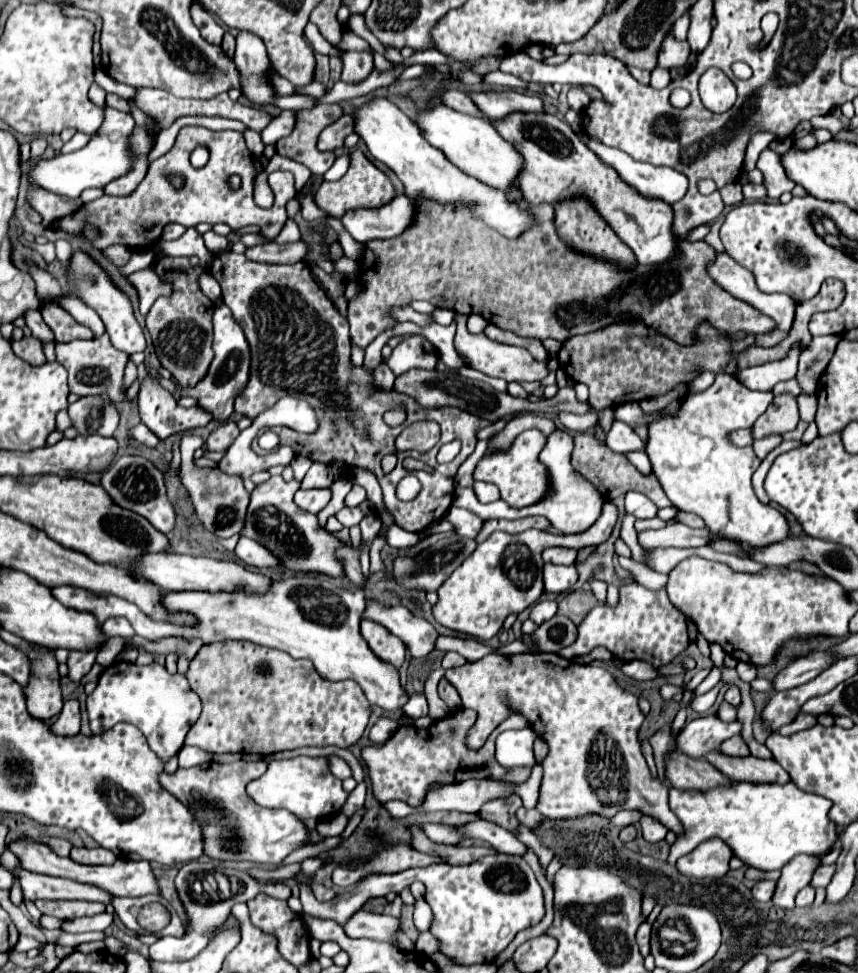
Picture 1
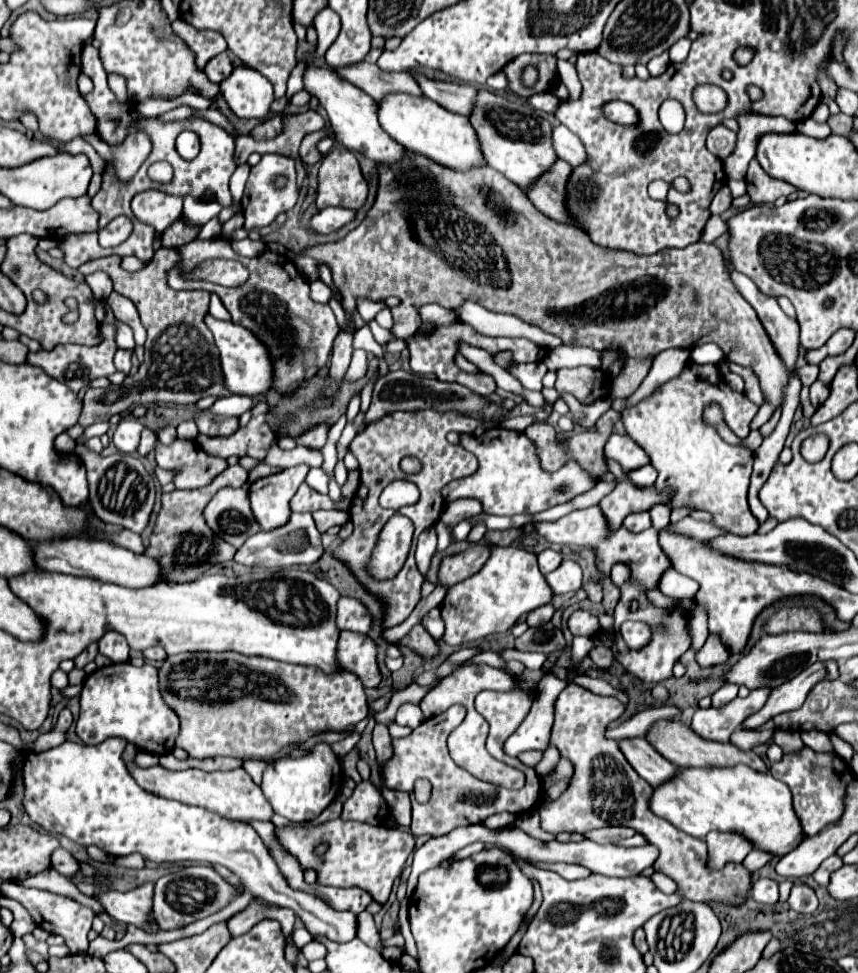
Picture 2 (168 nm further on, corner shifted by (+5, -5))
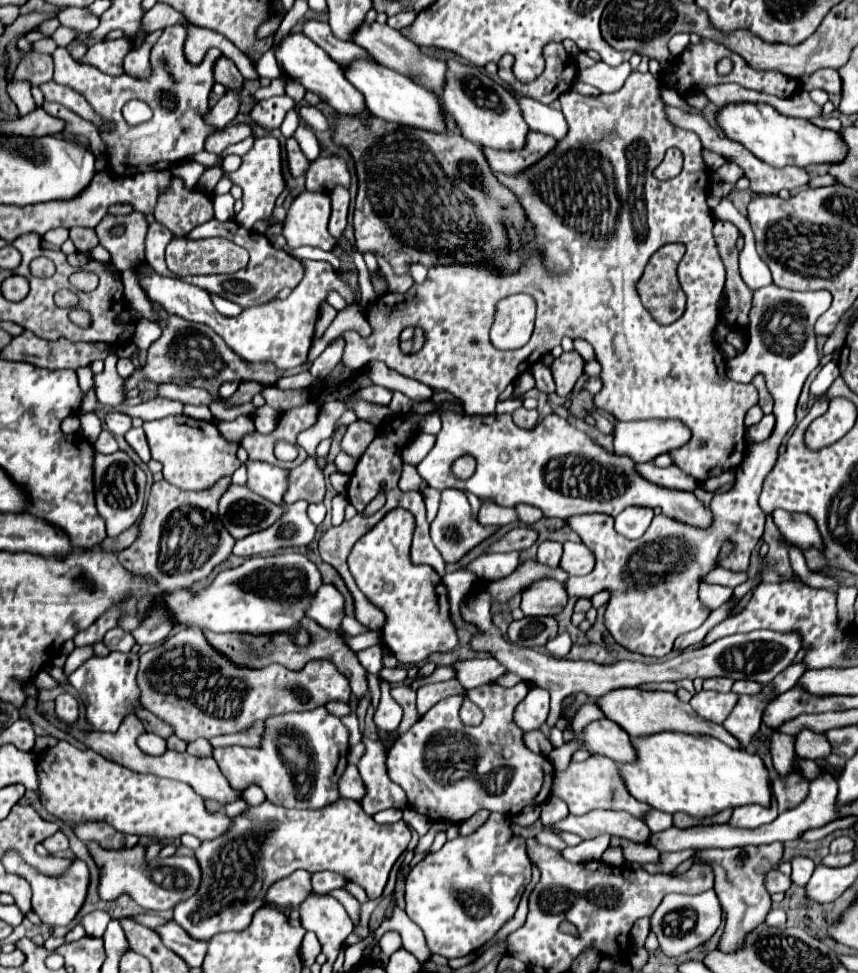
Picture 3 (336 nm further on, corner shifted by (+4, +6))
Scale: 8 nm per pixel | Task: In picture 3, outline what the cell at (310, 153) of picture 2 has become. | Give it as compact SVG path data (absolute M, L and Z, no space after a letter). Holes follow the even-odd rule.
M288 138L286 142L286 150L288 150L288 166L290 166L290 172L292 176L300 176L306 172L310 160L304 156L304 152L300 150L298 142L294 138Z

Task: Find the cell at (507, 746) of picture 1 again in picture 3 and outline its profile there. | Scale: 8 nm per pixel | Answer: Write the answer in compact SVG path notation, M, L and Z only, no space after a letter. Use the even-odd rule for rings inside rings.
M534 686L526 694L526 698L516 706L514 722L522 728L522 732L540 730L550 712L550 692L546 688Z

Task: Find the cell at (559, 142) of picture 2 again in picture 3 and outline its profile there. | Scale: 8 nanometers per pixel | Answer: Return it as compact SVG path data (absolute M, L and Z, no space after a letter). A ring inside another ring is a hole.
M516 92L516 98L520 100L520 108L524 112L524 118L526 118L530 130L542 132L556 140L562 140L568 134L568 122L564 120L561 110L556 110L542 102L536 102L532 98L520 96L518 92Z

